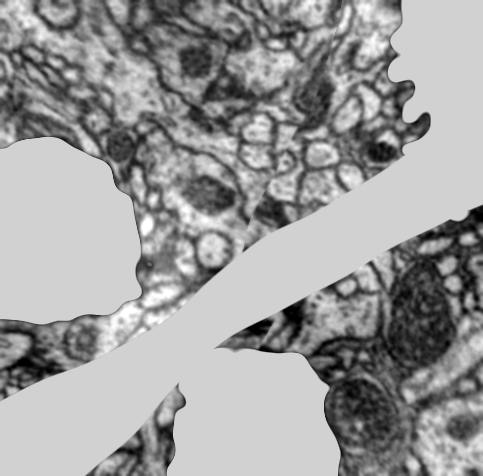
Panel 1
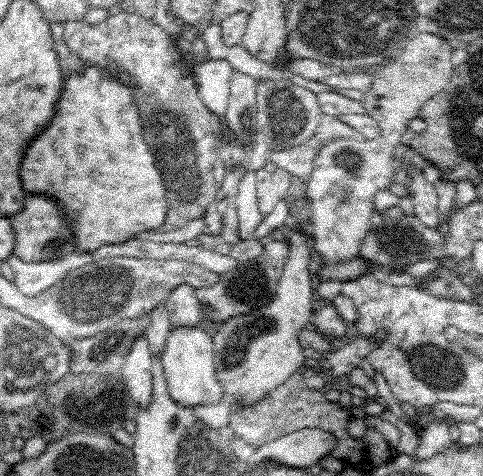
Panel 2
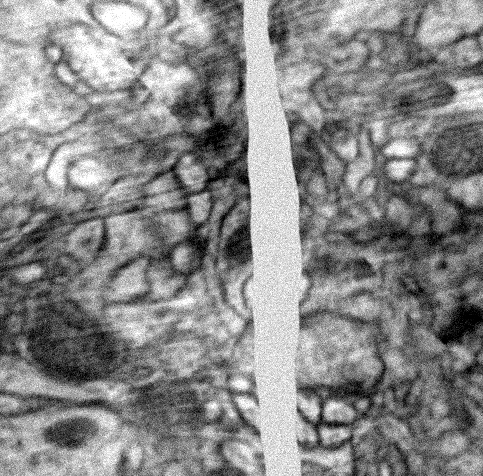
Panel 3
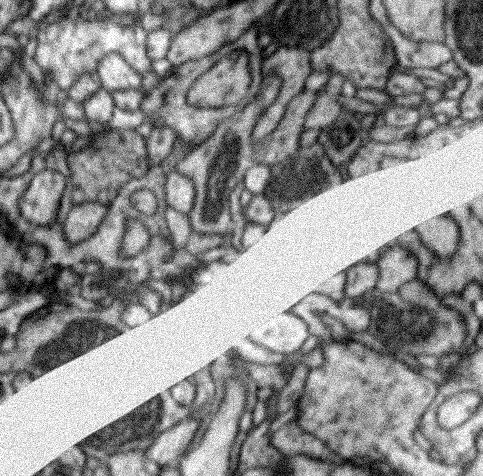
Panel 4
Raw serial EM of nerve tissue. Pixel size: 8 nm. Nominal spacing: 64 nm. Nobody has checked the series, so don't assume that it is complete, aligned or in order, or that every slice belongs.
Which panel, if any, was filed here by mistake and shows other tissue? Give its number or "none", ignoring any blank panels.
2

